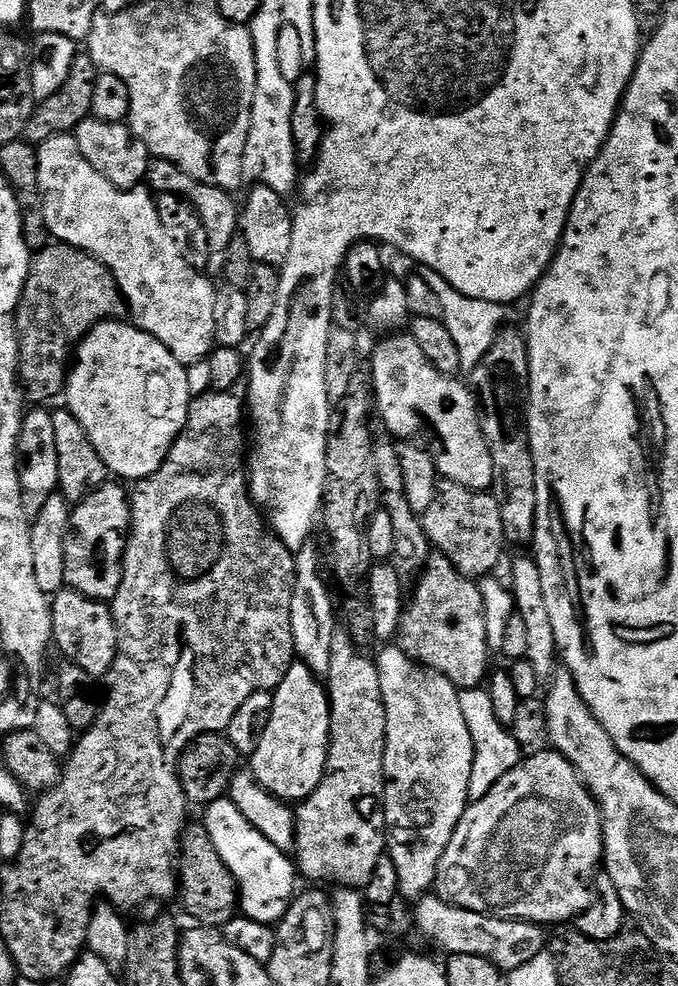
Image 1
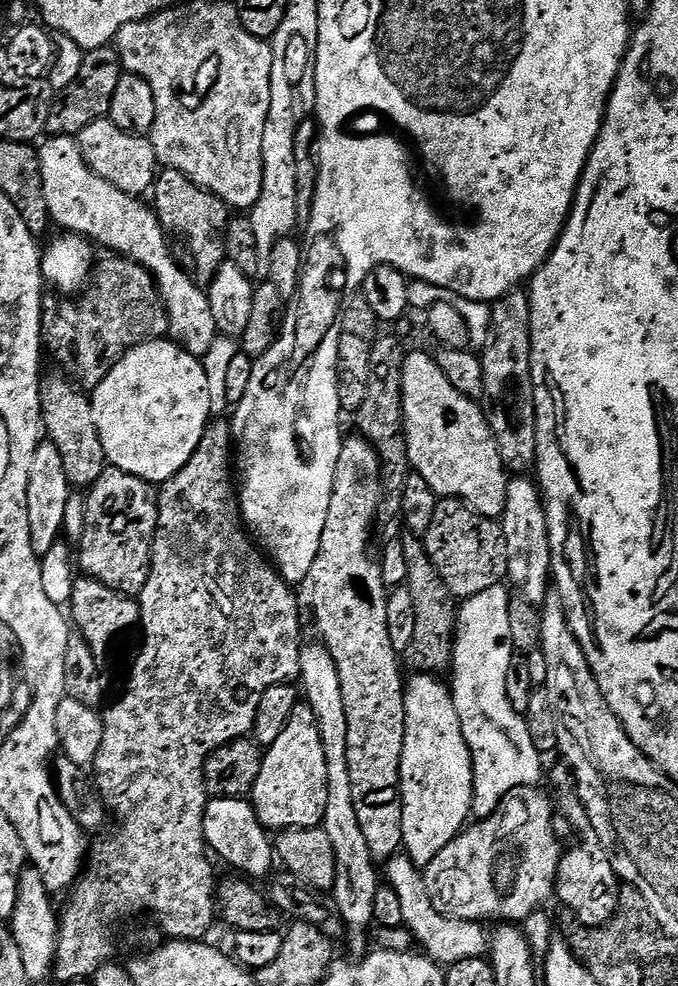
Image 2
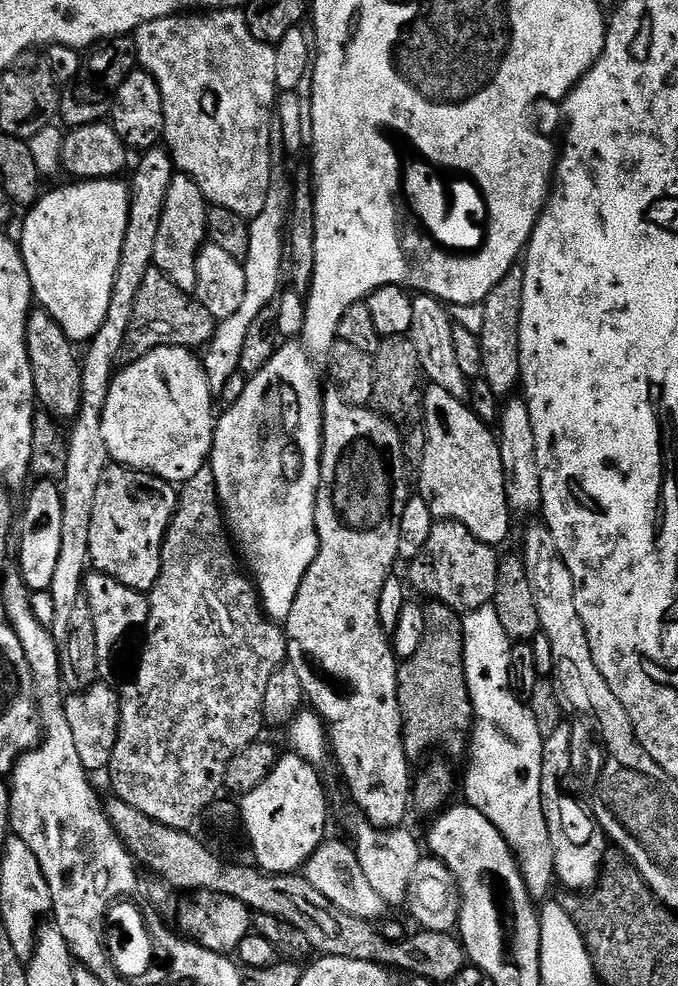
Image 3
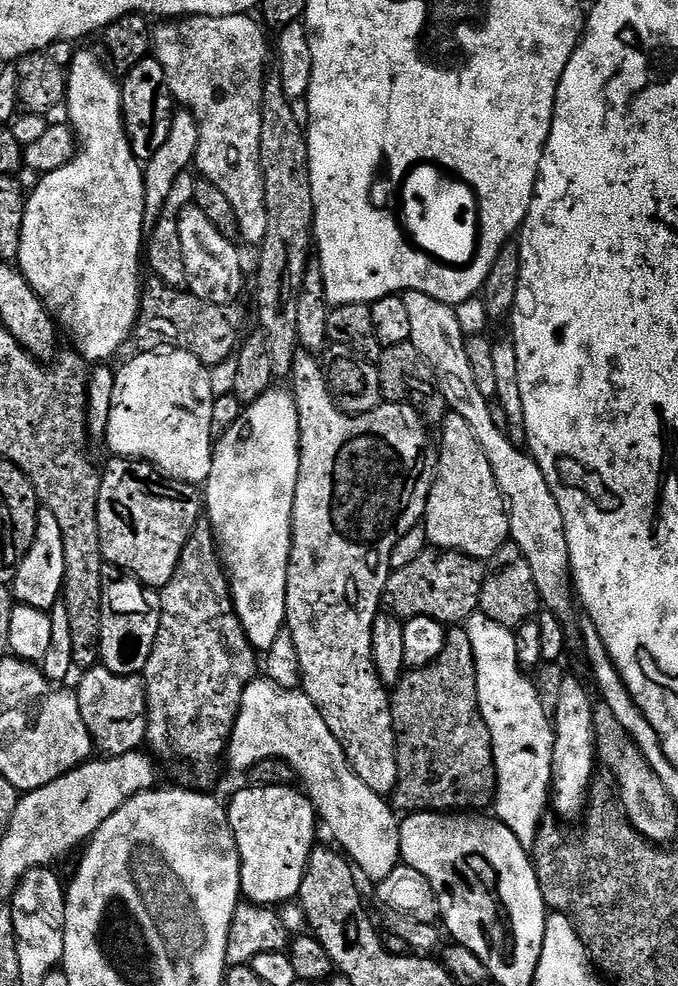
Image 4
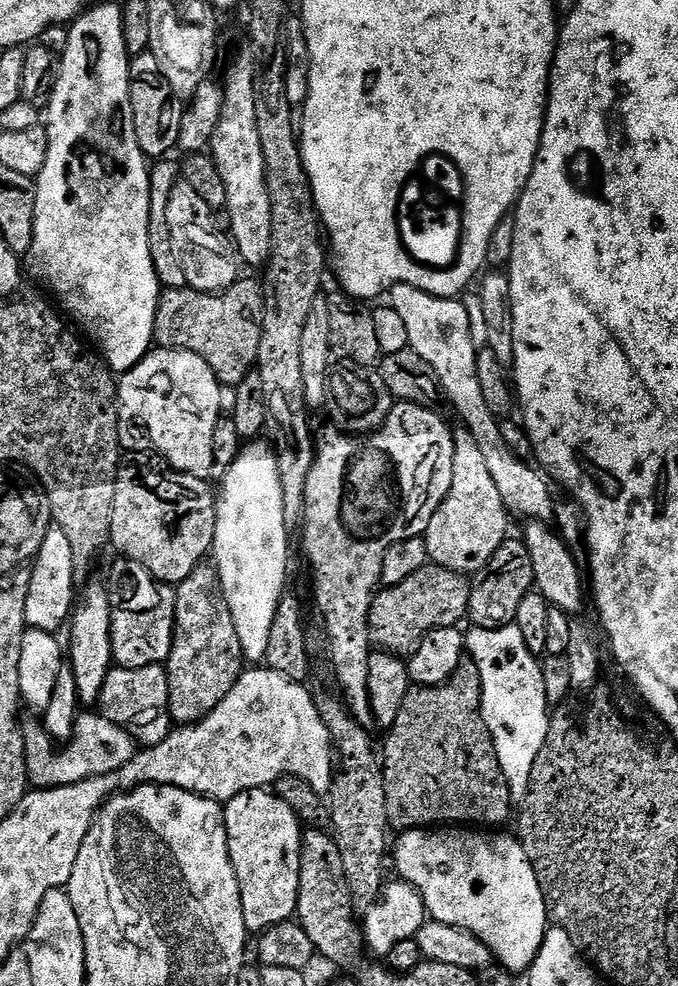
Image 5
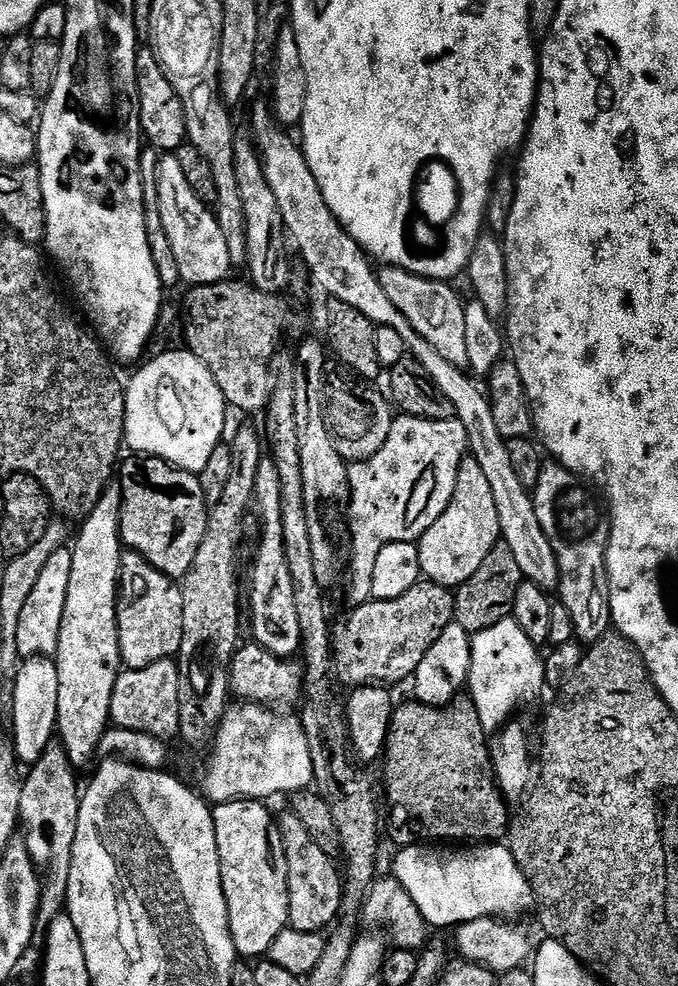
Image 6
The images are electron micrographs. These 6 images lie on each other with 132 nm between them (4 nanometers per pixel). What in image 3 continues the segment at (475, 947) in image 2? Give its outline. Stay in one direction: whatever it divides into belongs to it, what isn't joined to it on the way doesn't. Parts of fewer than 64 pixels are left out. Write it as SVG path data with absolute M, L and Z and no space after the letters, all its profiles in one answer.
M358 816L353 822L352 836L356 857L362 866L362 872L369 879L370 886L381 895L389 907L401 907L407 901L409 883L422 858L421 843L419 846L413 834L406 831L406 828L378 829L362 816Z

